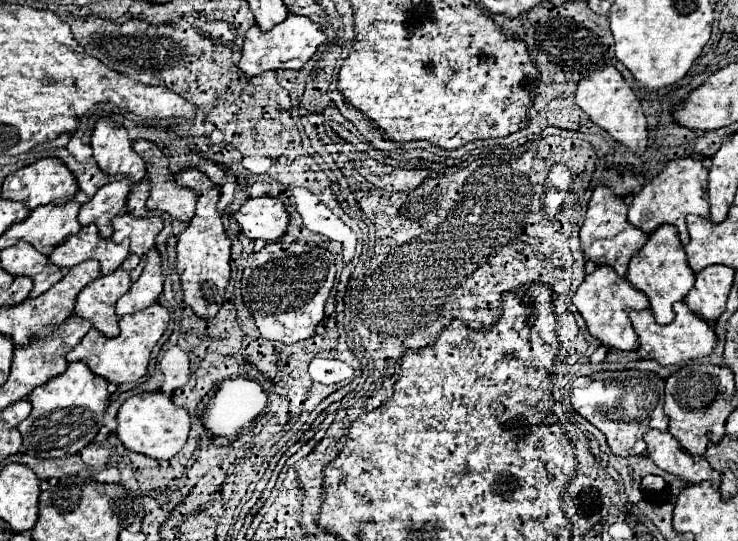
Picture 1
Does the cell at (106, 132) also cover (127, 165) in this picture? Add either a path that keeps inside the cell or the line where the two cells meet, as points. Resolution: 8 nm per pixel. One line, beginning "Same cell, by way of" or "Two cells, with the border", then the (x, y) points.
Same cell, by way of (112, 132)

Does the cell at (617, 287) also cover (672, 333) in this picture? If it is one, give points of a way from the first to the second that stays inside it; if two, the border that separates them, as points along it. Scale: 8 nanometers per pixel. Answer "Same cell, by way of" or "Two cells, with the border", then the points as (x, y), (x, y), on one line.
Two cells, with the border (639, 347), (638, 336), (635, 332), (635, 329), (633, 328), (631, 319), (629, 318), (629, 312), (635, 310), (646, 310), (647, 308), (650, 308)

